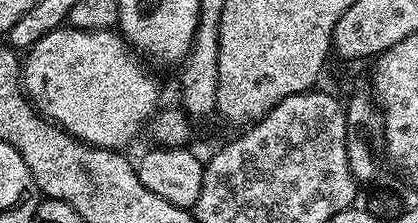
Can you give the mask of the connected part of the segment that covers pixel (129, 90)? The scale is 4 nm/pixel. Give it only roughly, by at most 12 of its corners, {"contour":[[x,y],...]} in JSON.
{"contour":[[51,30],[23,56],[29,103],[125,150],[158,111],[116,31]]}

